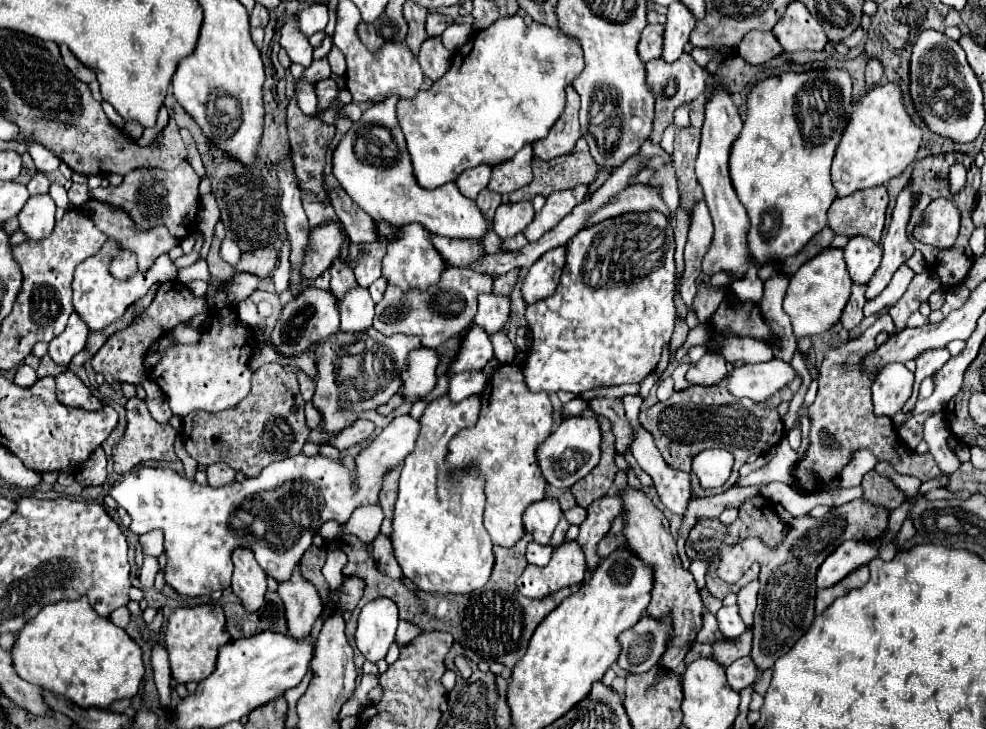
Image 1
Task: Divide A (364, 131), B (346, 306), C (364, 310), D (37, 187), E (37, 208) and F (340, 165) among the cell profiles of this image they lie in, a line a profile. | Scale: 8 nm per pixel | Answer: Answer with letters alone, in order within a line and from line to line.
A F
B C
D
E

